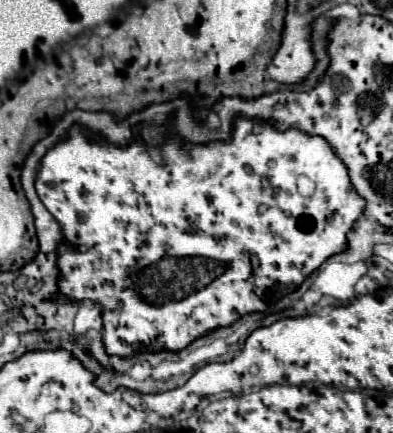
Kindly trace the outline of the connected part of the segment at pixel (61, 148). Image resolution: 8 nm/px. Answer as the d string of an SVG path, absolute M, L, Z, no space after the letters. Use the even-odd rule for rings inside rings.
M235 120L233 140L229 144L208 142L206 145L187 144L185 148L179 146L179 136L171 130L171 138L167 140L167 144L157 148L157 152L161 156L159 164L151 158L149 150L145 148L145 144L139 138L125 148L113 146L105 140L97 140L91 144L87 140L87 134L83 134L83 130L75 126L75 128L71 128L69 140L59 142L53 150L49 150L45 154L45 158L41 160L41 172L39 172L37 184L35 184L37 194L41 196L41 202L55 216L55 220L63 226L63 234L71 234L71 236L65 236L65 240L69 240L75 246L79 246L79 244L87 246L87 252L75 252L67 246L59 248L59 258L57 258L57 266L61 272L59 292L67 294L71 300L77 300L77 302L81 302L83 298L93 298L95 304L101 304L101 308L103 308L103 344L105 344L107 354L131 356L135 350L145 352L145 350L151 350L151 346L153 346L153 350L183 350L195 338L207 334L213 328L229 326L249 312L265 310L273 298L273 294L269 294L269 288L273 288L273 286L277 288L277 284L281 284L279 292L289 294L313 270L317 270L329 256L345 250L345 234L349 232L349 228L353 228L355 220L361 216L363 206L365 206L365 200L361 200L361 196L357 196L357 192L353 192L353 186L349 184L345 164L341 164L341 160L337 160L337 156L333 156L333 150L329 148L329 144L325 144L325 140L321 140L319 136L305 136L303 132L297 132L295 128L289 132L277 132L275 128L269 128L269 124L261 124L259 120ZM301 174L315 182L315 194L311 198L303 198L297 192L297 178ZM265 208L271 208L279 214L263 214ZM89 226L91 226L91 230L97 230L95 236L85 236L85 230L89 230Z

